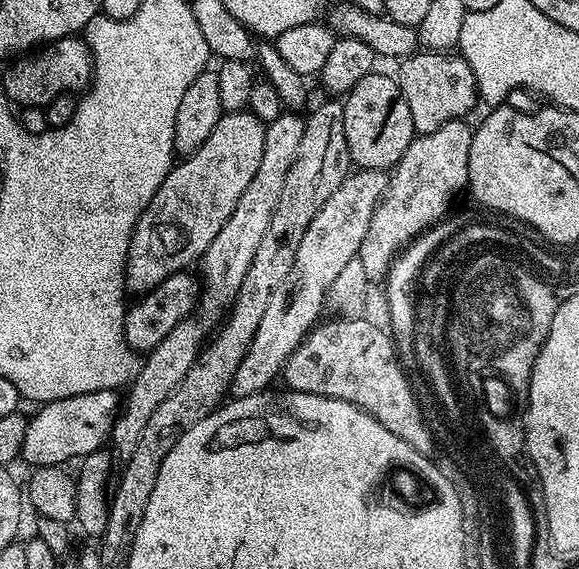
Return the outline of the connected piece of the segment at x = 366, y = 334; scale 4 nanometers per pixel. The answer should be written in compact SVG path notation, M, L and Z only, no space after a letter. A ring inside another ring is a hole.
M329 318L326 324L318 323L286 361L284 378L292 391L310 392L354 404L387 426L395 438L403 438L403 442L420 452L428 453L429 447L434 447L434 435L425 423L390 333L384 327L376 328L369 318ZM309 352L313 352L313 364L309 364Z

